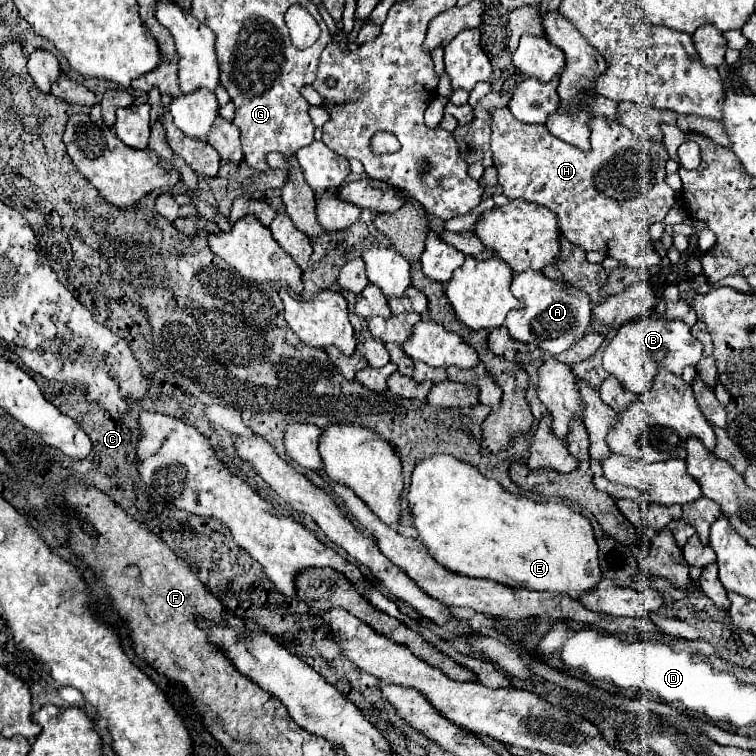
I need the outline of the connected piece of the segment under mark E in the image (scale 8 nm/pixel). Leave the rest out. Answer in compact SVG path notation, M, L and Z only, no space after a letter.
M436 453L422 459L412 471L406 499L422 545L448 571L498 579L510 587L566 593L584 607L614 617L644 617L663 606L662 595L654 589L640 592L598 585L598 545L584 515L564 503L536 503L508 493L500 483L452 455Z

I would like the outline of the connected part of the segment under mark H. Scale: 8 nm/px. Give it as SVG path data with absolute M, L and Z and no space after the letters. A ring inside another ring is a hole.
M508 107L494 109L492 113L492 153L494 167L498 169L498 183L504 189L504 195L510 199L526 199L530 203L544 205L558 215L562 235L576 247L584 251L598 251L616 261L626 263L634 269L646 269L658 265L662 259L650 243L650 225L662 221L668 209L674 205L674 191L666 185L664 165L668 161L668 151L662 143L648 141L618 121L604 117L590 120L591 150L580 151L552 133L546 125L528 125L508 111Z

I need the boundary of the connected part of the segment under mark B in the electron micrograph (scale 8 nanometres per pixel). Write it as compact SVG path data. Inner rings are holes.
M646 313L634 321L628 321L618 327L616 335L610 339L608 347L604 349L602 361L604 369L616 377L626 391L640 397L652 383L654 373L658 367L682 375L684 367L696 365L702 357L702 343L690 333L690 327L682 321L666 321L658 319L654 313Z

